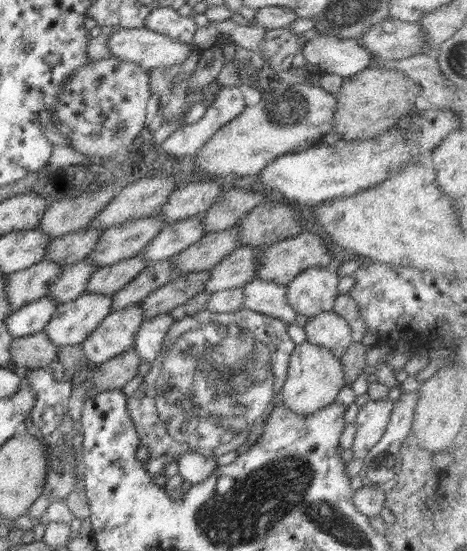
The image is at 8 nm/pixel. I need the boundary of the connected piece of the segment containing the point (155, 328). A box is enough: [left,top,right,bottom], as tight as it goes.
[133,313,174,364]

